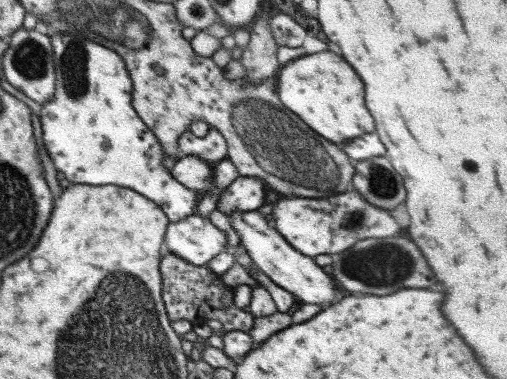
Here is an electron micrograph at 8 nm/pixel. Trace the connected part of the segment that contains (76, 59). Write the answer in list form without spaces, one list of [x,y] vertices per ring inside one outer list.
[[[66,29],[52,33],[49,41],[55,75],[54,94],[51,100],[38,107],[35,105],[34,109],[40,121],[42,144],[55,170],[62,172],[64,178],[71,183],[130,188],[133,192],[138,192],[138,195],[154,201],[169,222],[196,215],[197,196],[170,176],[169,170],[162,165],[163,150],[158,139],[132,108],[130,75],[118,53]]]

